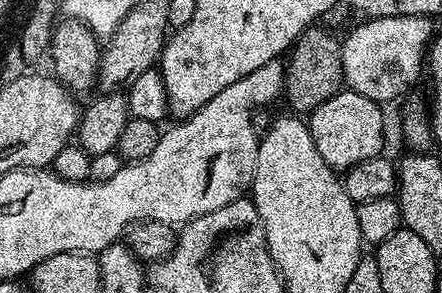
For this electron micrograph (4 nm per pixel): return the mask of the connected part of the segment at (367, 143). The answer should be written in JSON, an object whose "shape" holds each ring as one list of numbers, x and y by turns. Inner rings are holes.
{"shape":[[350,88,329,96,329,100,325,100,325,104,321,104,309,116,311,135,317,152,321,152,321,160,325,160,325,164,329,164,336,172,346,172,365,160,380,157,382,150,379,149,383,146,383,110,380,103]]}

